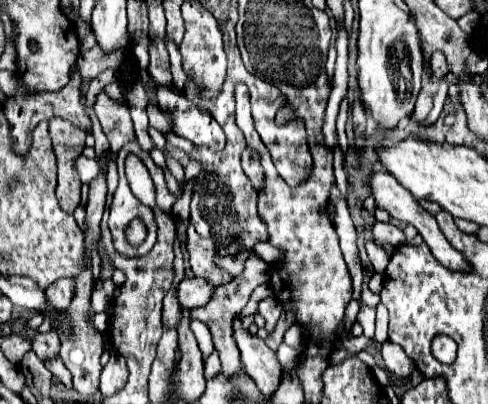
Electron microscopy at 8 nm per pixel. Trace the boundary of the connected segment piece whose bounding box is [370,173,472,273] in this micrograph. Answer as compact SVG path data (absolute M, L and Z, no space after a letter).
M374 173L372 179L370 179L370 183L372 183L372 195L374 195L374 199L376 199L376 207L386 209L386 211L390 213L390 217L394 217L394 219L398 219L398 221L404 221L404 223L416 227L416 231L422 235L424 243L430 247L430 251L432 251L432 255L436 257L436 261L440 261L446 269L452 269L452 271L464 271L464 273L472 271L472 267L470 267L468 261L462 257L462 253L456 251L456 249L446 241L446 237L442 235L442 231L440 231L440 227L438 227L434 215L430 215L424 207L420 207L418 201L412 197L412 193L410 193L404 185L400 185L390 173Z

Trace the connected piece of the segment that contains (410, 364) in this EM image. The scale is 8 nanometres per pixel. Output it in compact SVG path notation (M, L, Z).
M388 341L382 343L382 357L386 369L398 377L408 377L416 369L414 361L404 353L404 349L400 349L400 345L388 345Z

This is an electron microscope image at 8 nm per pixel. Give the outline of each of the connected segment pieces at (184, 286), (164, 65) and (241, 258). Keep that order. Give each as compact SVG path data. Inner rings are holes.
M184 279L178 287L178 301L180 305L184 305L186 309L194 309L194 307L204 307L214 295L214 287L204 281L204 279Z
M154 39L150 45L150 67L148 73L154 77L158 85L172 83L172 73L170 73L170 59L164 41Z
M242 251L242 253L238 253L236 257L230 257L230 255L220 257L220 255L216 255L216 263L218 263L222 269L226 269L228 273L238 275L240 269L244 269L244 261L246 261L250 255L252 255L252 251Z

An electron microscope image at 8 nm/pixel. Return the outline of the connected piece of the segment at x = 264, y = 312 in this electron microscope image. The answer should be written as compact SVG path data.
M264 299L264 301L260 301L260 305L258 305L258 313L266 319L266 331L268 331L268 335L274 331L274 327L276 327L276 323L278 323L278 317L280 317L280 313L282 313L282 305L276 301L276 299Z

